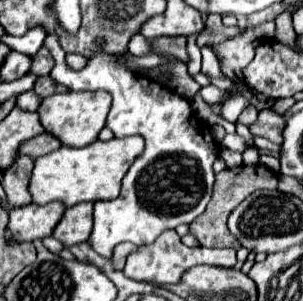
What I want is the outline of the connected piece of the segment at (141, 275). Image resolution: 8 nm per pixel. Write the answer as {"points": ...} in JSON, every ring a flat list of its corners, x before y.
{"points":[[168,230,168,232,162,232,160,238,156,238,152,244,140,246,136,252,132,252,126,260,124,274,132,280,138,280,138,282,158,282,158,284,172,284,174,282,176,284,186,268,198,266,198,264,232,268,236,264,236,250,234,248,216,250,216,248,204,248,204,246,188,248,182,244,180,236,174,230]]}

